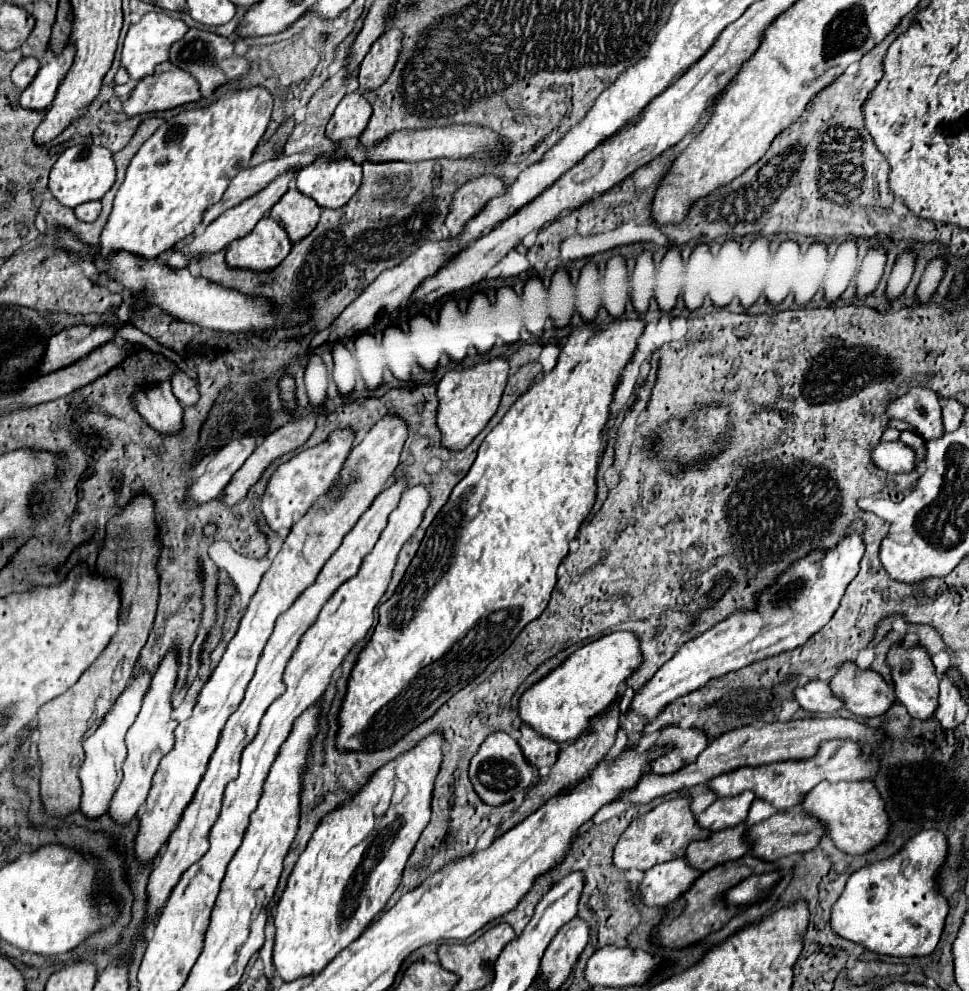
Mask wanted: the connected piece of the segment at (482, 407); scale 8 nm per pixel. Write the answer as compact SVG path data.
M495 356L491 360L473 364L471 368L451 370L439 380L437 424L443 434L443 446L451 450L465 448L473 440L473 436L477 436L487 426L491 416L497 412L503 388L507 384L507 376L509 376L509 362L503 356Z

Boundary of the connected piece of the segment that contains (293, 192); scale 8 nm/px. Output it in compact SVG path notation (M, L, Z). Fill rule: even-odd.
M289 188L289 192L269 210L269 216L287 232L291 242L299 242L307 236L317 226L319 214L319 204L297 188Z

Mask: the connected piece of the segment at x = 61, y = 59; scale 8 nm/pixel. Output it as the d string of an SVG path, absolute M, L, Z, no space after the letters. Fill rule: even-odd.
M67 42L61 54L53 52L53 48L47 46L45 56L43 56L43 64L41 64L39 72L35 74L33 82L21 92L19 104L23 108L33 108L33 110L49 108L51 102L55 100L59 84L63 82L63 78L67 76L69 68L73 64L73 58L75 58L75 44L73 42ZM37 98L47 98L47 100L37 100Z

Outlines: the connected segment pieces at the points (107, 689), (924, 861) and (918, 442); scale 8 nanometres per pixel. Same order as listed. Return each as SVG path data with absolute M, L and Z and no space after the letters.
M147 494L133 496L129 500L129 504L107 522L105 544L103 544L103 550L99 552L99 558L97 558L97 572L101 572L103 576L115 576L121 582L119 630L111 638L109 646L103 650L107 660L101 660L101 656L99 656L81 674L77 684L73 684L65 694L57 696L55 700L51 700L51 702L43 704L43 708L39 708L39 726L37 726L37 730L41 732L39 758L43 762L43 766L41 766L41 800L43 800L43 806L49 812L65 816L67 812L77 810L77 806L81 802L79 770L81 770L81 764L85 760L83 740L87 740L87 736L91 736L91 732L95 732L95 728L99 726L99 718L103 718L103 712L107 712L107 708L111 708L111 700L115 700L115 696L119 696L119 692L125 688L127 680L131 678L133 666L135 666L135 662L139 658L139 652L141 652L141 648L147 642L147 636L151 632L151 626L153 626L153 620L155 620L155 612L157 612L157 600L159 600L157 562L159 562L161 548L163 548L163 544L159 544L159 540L161 538L159 538L159 524L155 520L155 500L151 496L147 496Z
M923 830L909 838L897 854L853 872L831 910L831 928L877 954L903 958L931 954L949 910L947 900L933 888L933 878L945 860L945 852L943 832Z
M903 430L901 436L899 436L903 442L907 442L911 448L915 448L917 452L917 462L923 460L923 438L917 434L917 432L909 432L909 430Z

